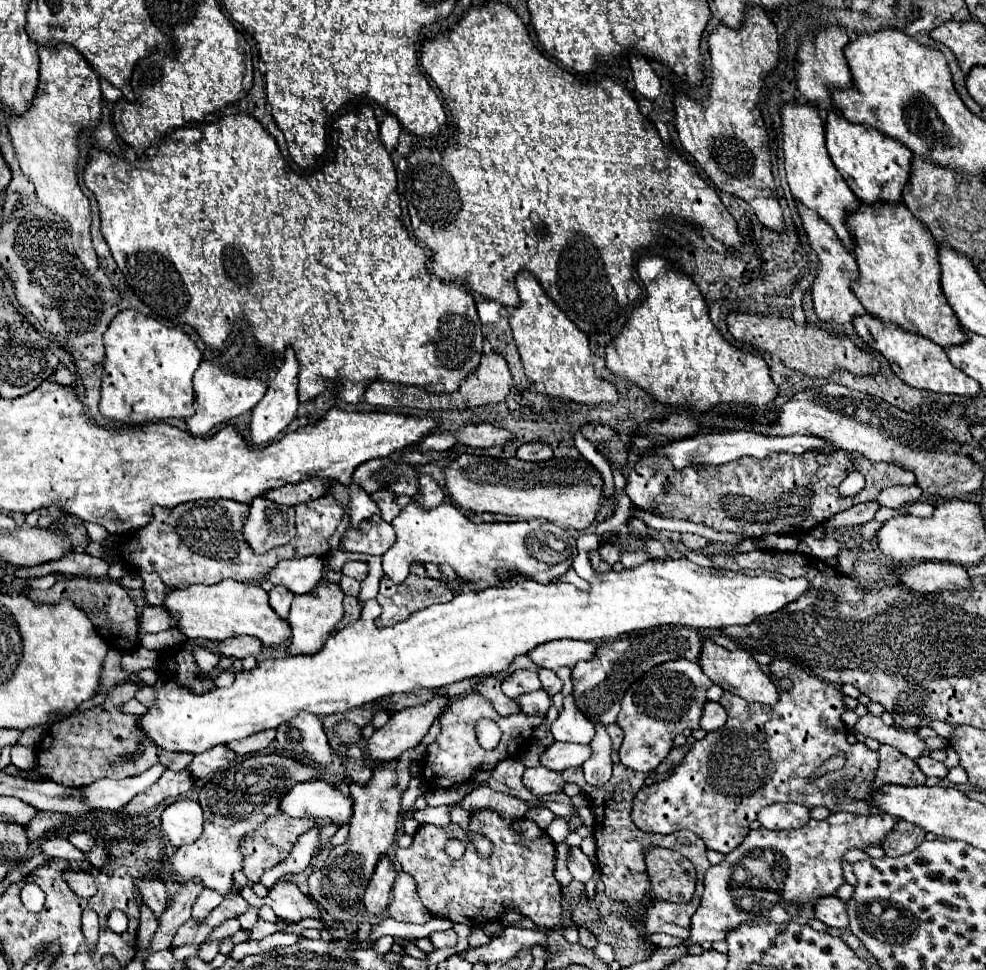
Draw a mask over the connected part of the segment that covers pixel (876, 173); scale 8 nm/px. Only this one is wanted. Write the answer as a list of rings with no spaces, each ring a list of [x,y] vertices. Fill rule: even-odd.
[[[832,108],[832,112],[826,116],[826,146],[834,166],[844,176],[858,200],[866,204],[876,200],[902,200],[902,188],[910,178],[912,152],[900,144],[900,140],[882,136],[882,132],[876,132],[874,128],[864,128],[864,124],[852,124],[844,120],[836,108]]]

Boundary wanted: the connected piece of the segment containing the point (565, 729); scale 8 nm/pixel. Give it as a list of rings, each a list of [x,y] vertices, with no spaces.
[[[568,694],[564,698],[564,706],[558,720],[550,724],[550,732],[554,740],[590,744],[590,740],[594,738],[594,724],[576,708],[572,694]]]

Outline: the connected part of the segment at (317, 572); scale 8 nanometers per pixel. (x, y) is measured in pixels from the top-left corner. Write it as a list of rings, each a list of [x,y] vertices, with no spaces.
[[[306,556],[306,558],[292,558],[280,560],[268,574],[272,584],[282,584],[294,594],[312,592],[322,580],[322,558]]]

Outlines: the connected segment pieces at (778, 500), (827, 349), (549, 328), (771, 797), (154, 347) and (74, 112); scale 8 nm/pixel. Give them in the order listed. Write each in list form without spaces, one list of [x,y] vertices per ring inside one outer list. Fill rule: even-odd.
[[[804,452],[804,454],[776,454],[776,456],[766,456],[764,460],[758,458],[748,458],[742,456],[740,460],[720,464],[720,466],[704,466],[704,468],[688,468],[684,472],[676,472],[672,468],[670,460],[664,460],[664,456],[646,456],[636,462],[636,466],[630,470],[628,480],[626,480],[626,494],[630,496],[632,504],[644,512],[652,512],[656,516],[664,518],[682,518],[690,520],[696,524],[706,524],[714,530],[730,530],[738,532],[744,536],[760,536],[766,532],[772,534],[808,534],[814,526],[822,524],[826,518],[834,516],[836,512],[841,512],[859,503],[874,501],[878,498],[880,490],[886,486],[896,486],[896,484],[914,484],[914,474],[888,462],[872,462],[860,454],[854,452]],[[858,470],[866,478],[866,486],[852,498],[844,498],[838,492],[840,482],[850,474]]]
[[[730,312],[726,316],[726,324],[736,340],[752,344],[758,350],[778,354],[788,368],[794,368],[808,376],[830,376],[838,368],[844,368],[856,376],[876,374],[880,370],[878,360],[870,352],[856,346],[848,336],[838,336],[822,330],[820,324],[796,324],[792,318],[764,316],[754,312]]]
[[[520,270],[516,274],[516,288],[520,292],[520,306],[510,316],[510,326],[526,376],[534,384],[540,384],[548,396],[584,404],[616,404],[618,394],[614,384],[594,374],[588,336],[572,320],[568,320],[550,296],[546,296],[538,280],[528,270]]]
[[[776,658],[770,664],[770,678],[780,692],[780,702],[776,702],[774,706],[748,702],[724,690],[720,698],[720,704],[728,714],[724,728],[718,728],[716,732],[708,732],[706,738],[696,740],[694,746],[688,750],[688,754],[684,756],[684,760],[674,768],[674,772],[666,780],[662,780],[660,784],[656,782],[644,786],[642,790],[636,792],[632,800],[632,822],[636,824],[636,828],[654,834],[672,834],[676,830],[686,828],[692,830],[696,836],[700,836],[710,850],[728,854],[746,838],[748,824],[754,822],[758,812],[768,804],[796,802],[806,808],[826,806],[830,812],[850,812],[850,814],[864,814],[864,816],[870,814],[872,806],[870,802],[866,802],[866,796],[876,776],[878,754],[866,748],[866,744],[848,744],[846,740],[848,730],[840,718],[840,714],[846,712],[846,706],[842,702],[844,694],[836,686],[806,674],[802,668],[782,658]],[[780,678],[788,678],[792,682],[792,688],[784,690],[778,682]],[[838,752],[846,754],[846,764],[836,772],[828,772],[808,782],[808,776],[824,760],[828,760]]]
[[[122,310],[116,314],[116,320],[112,320],[112,324],[108,326],[108,332],[104,334],[104,346],[106,360],[100,412],[106,418],[136,426],[166,418],[190,418],[194,414],[192,376],[202,362],[202,352],[186,332],[182,332],[180,328],[168,328],[138,310]]]
[[[54,44],[54,48],[38,46],[38,56],[40,76],[36,96],[28,112],[8,120],[8,132],[22,172],[36,186],[38,202],[70,222],[78,258],[88,270],[96,270],[98,258],[90,240],[90,204],[78,186],[76,162],[78,132],[86,126],[96,126],[102,116],[100,80],[86,58],[68,44]]]

